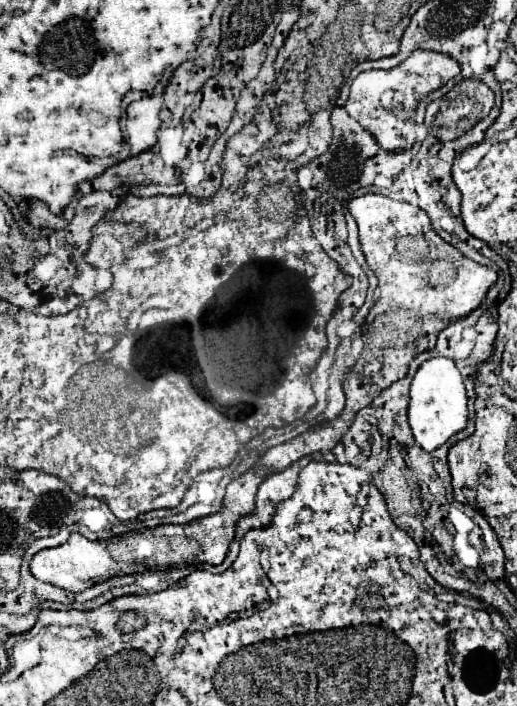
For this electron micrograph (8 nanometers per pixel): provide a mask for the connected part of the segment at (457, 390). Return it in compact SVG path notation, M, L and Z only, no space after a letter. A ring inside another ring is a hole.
M431 358L425 360L409 388L409 408L407 408L407 418L411 432L415 436L415 442L425 450L433 452L441 444L445 444L455 432L463 430L467 426L467 396L465 396L465 386L463 378L451 358Z

